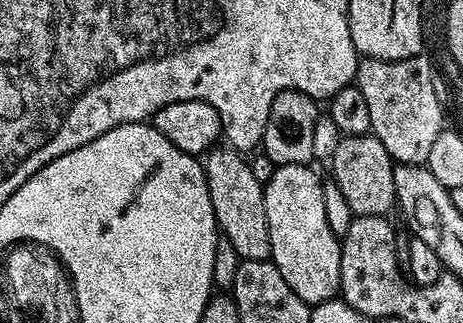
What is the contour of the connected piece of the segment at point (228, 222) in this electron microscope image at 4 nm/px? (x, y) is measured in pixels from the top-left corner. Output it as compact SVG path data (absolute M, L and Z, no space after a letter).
M218 145L205 156L206 180L212 197L212 209L218 222L223 238L232 241L232 249L236 249L239 260L264 261L270 259L270 238L268 237L268 217L264 209L264 185L256 181L249 162L242 160L243 156L229 145Z

